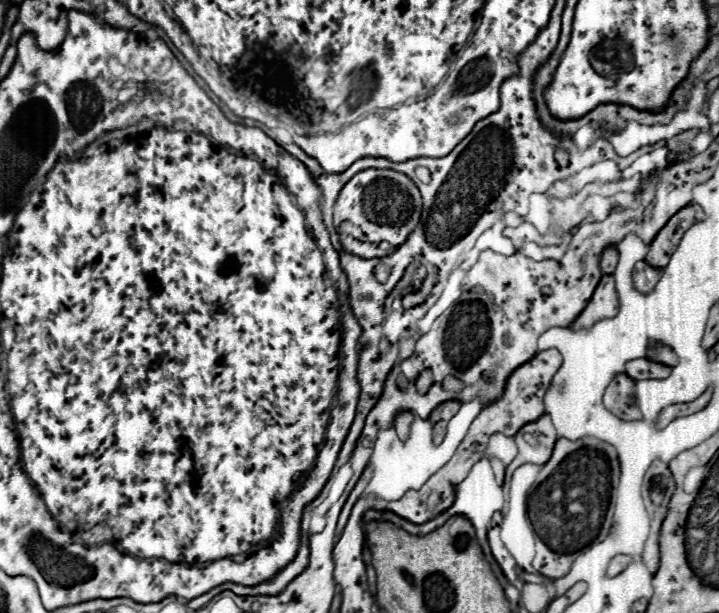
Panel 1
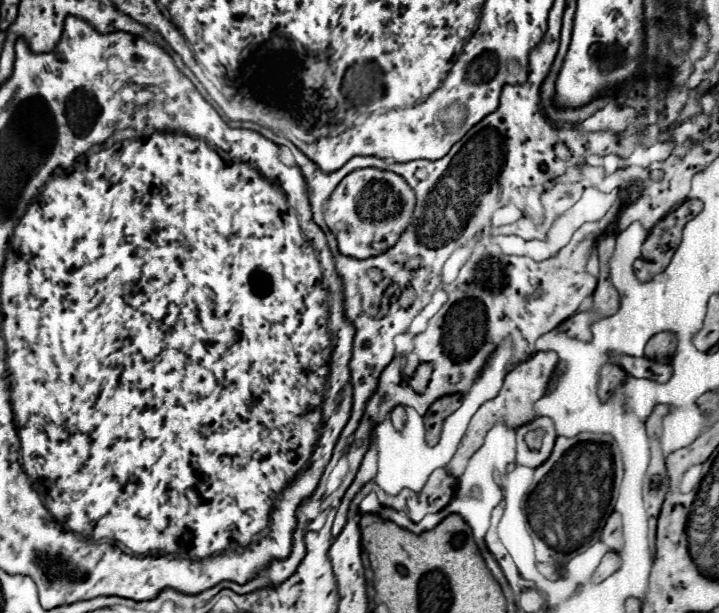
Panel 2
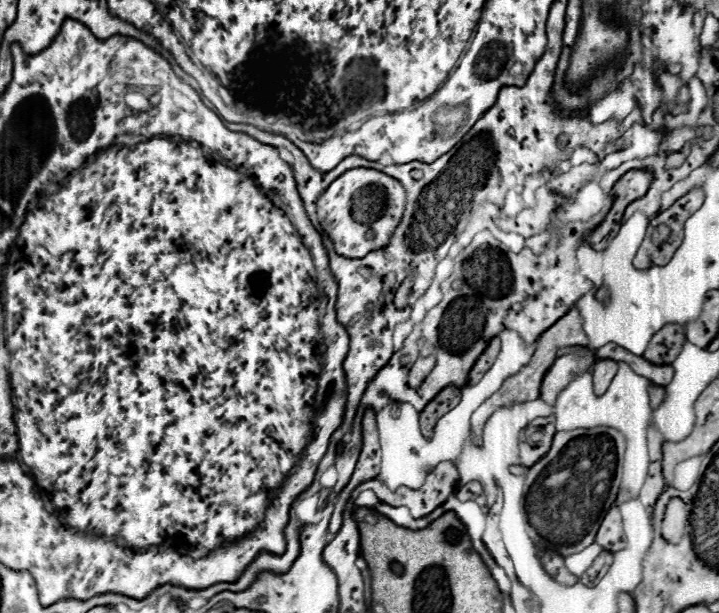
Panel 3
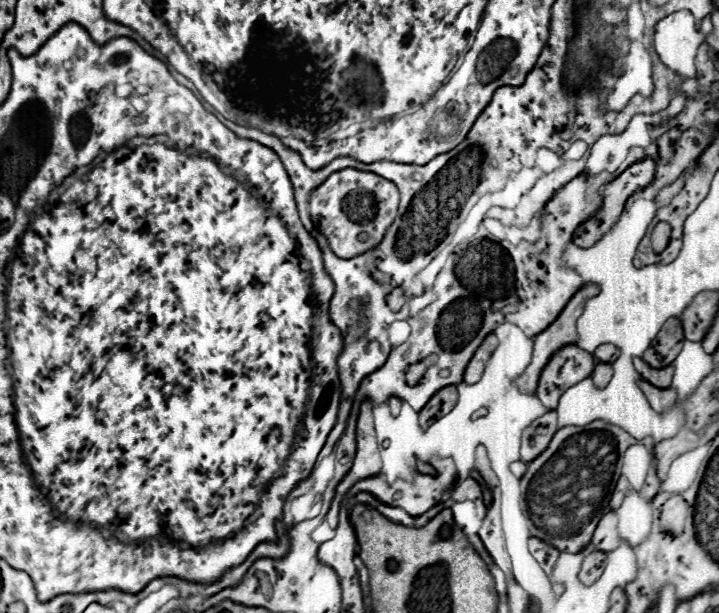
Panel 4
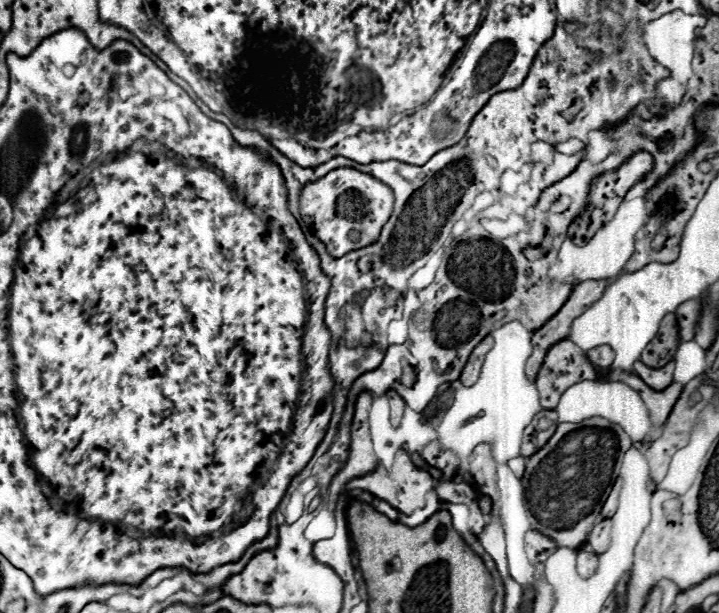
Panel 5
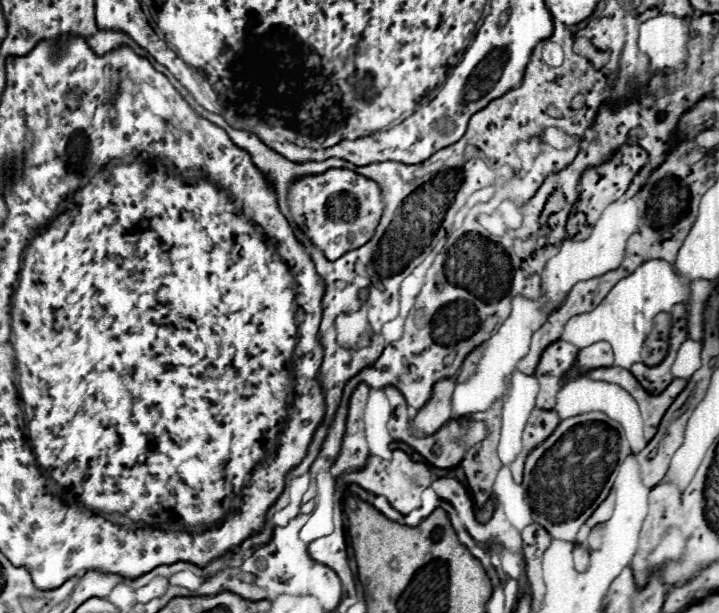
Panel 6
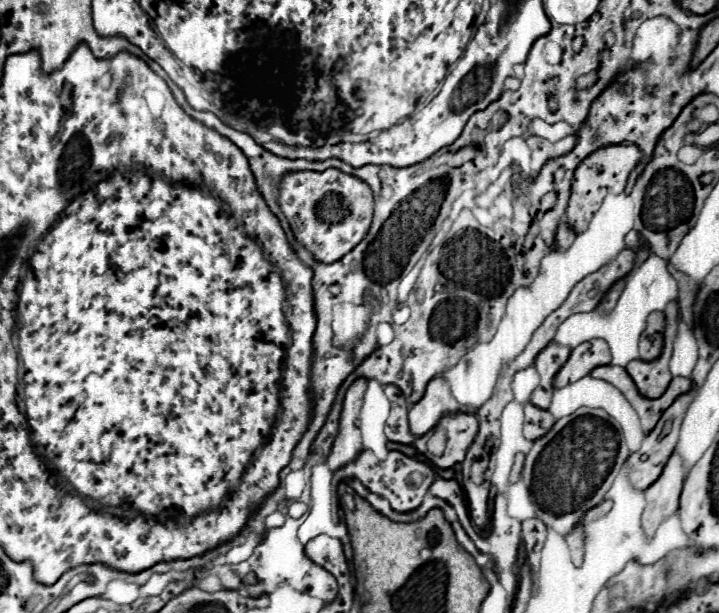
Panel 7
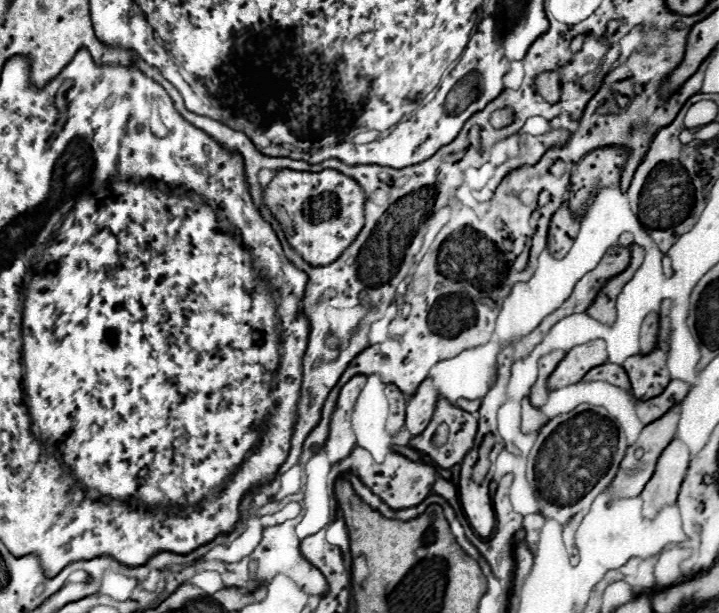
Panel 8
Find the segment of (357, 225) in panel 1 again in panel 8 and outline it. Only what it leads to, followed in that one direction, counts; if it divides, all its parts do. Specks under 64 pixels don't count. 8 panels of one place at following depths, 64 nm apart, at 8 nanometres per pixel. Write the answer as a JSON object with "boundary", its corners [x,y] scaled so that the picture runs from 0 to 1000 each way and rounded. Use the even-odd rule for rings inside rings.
{"boundary":[[[389,277],[367,310],[367,333],[392,365],[406,405],[434,434],[451,434],[473,421],[473,414],[498,388],[509,362],[509,316],[503,303],[470,277]]]}

